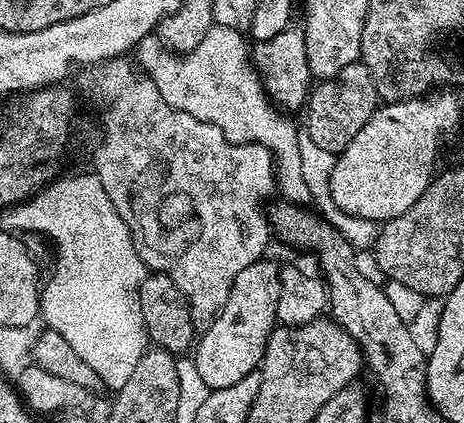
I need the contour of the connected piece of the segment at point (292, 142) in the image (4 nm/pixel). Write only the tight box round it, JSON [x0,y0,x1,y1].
[204,23,312,206]

